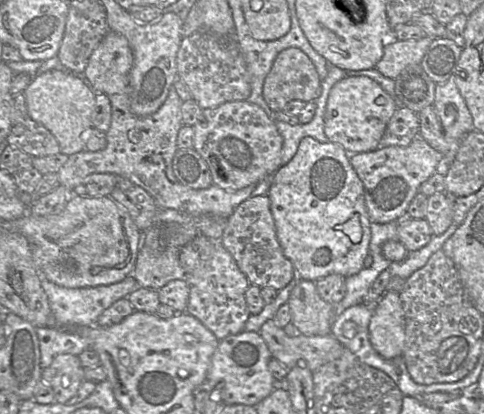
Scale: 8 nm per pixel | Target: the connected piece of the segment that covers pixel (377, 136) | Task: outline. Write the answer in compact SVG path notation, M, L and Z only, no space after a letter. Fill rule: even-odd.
M346 76L329 92L324 118L325 135L348 154L376 150L396 109L391 96L376 81L367 76Z

